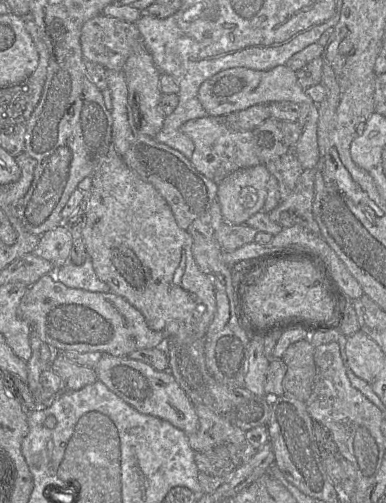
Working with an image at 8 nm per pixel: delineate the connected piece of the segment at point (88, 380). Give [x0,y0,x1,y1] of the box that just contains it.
[50,353,98,391]

